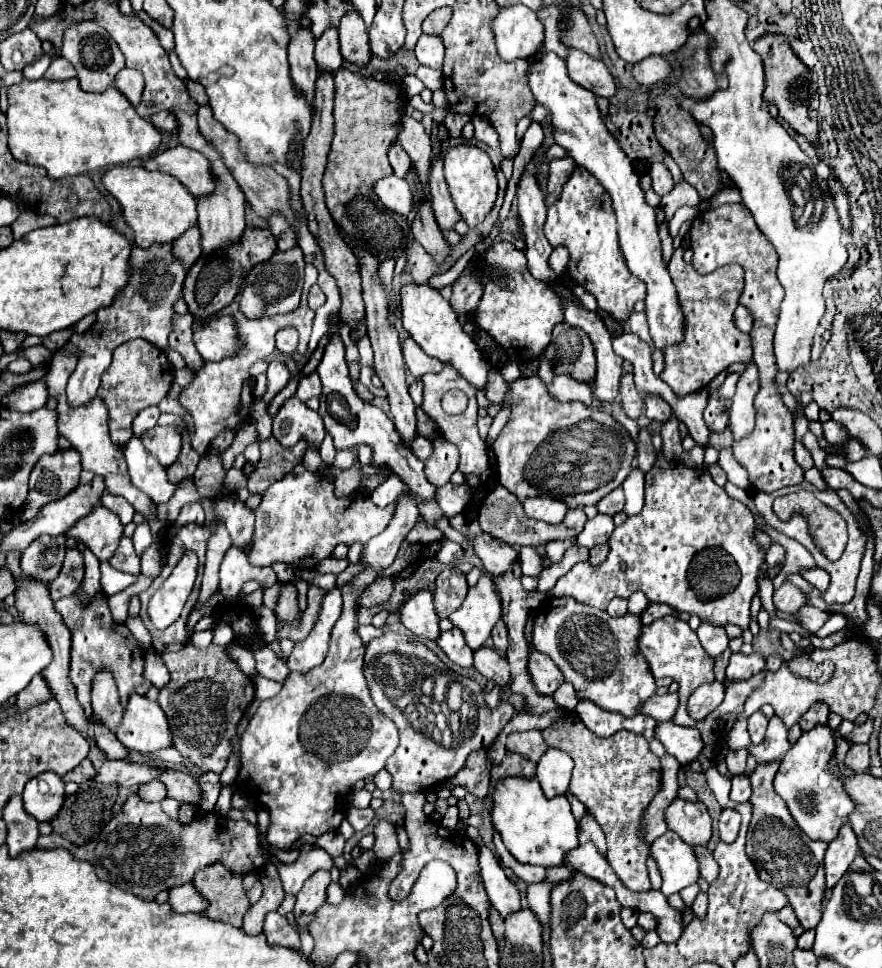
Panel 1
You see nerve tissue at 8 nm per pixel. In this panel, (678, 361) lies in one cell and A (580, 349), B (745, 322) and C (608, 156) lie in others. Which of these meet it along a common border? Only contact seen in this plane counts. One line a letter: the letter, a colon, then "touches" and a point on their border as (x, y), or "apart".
A: apart
B: touches (735, 324)
C: touches (679, 305)

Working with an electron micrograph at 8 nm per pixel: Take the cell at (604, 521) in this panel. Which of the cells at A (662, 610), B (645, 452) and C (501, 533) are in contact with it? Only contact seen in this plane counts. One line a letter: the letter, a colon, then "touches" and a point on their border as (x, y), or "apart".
A: apart
B: apart
C: touches (581, 530)

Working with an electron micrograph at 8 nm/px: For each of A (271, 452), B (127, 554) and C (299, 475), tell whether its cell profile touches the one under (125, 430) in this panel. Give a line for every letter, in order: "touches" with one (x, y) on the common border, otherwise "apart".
A: apart
B: apart
C: apart

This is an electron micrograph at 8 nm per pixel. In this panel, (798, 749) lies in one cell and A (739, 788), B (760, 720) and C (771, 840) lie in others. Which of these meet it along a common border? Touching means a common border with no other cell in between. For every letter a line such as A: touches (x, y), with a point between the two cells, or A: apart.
A: apart
B: apart
C: touches (789, 810)

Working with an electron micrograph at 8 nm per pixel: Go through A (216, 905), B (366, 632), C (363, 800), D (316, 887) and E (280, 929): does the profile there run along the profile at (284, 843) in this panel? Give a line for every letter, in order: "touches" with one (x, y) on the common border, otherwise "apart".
A: apart
B: touches (358, 635)
C: touches (348, 798)
D: apart
E: apart

